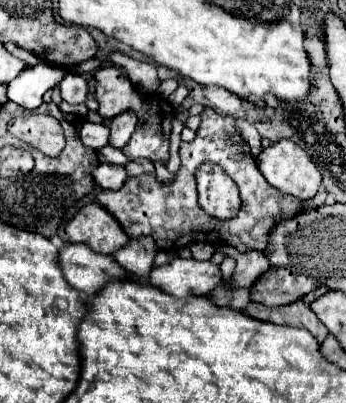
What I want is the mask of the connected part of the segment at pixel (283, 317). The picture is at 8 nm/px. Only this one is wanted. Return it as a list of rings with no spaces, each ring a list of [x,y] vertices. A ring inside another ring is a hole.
[[[295,301],[283,307],[265,307],[261,303],[249,303],[241,311],[257,321],[271,321],[275,325],[289,325],[289,327],[305,327],[313,333],[313,337],[319,343],[329,335],[325,325],[319,323],[319,319],[311,313],[309,305],[303,301]]]

